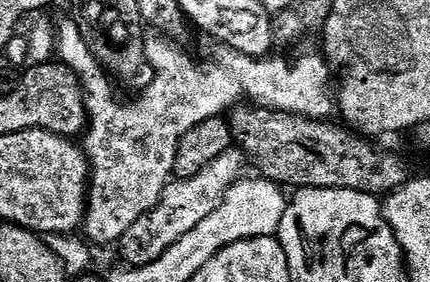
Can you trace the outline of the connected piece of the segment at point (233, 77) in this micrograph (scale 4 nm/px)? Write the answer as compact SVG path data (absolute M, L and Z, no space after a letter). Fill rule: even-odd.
M77 22L57 24L57 58L77 75L78 82L82 84L86 105L88 126L84 131L84 150L90 172L84 232L86 231L87 235L85 238L90 238L94 243L117 244L118 240L124 237L124 233L132 229L138 218L158 203L162 190L174 175L174 157L178 152L178 142L182 140L184 133L188 133L188 129L200 125L200 121L217 119L246 100L260 107L273 107L276 111L287 111L309 119L326 121L333 116L330 114L335 114L336 91L332 83L330 87L332 68L321 54L302 55L293 63L290 59L245 55L231 47L218 45L203 63L197 63L192 56L185 55L180 48L173 47L166 39L169 38L165 34L154 33L145 40L145 62L149 70L154 70L154 80L147 85L146 92L139 99L134 99L131 103L121 103L114 92L115 80L89 51Z

